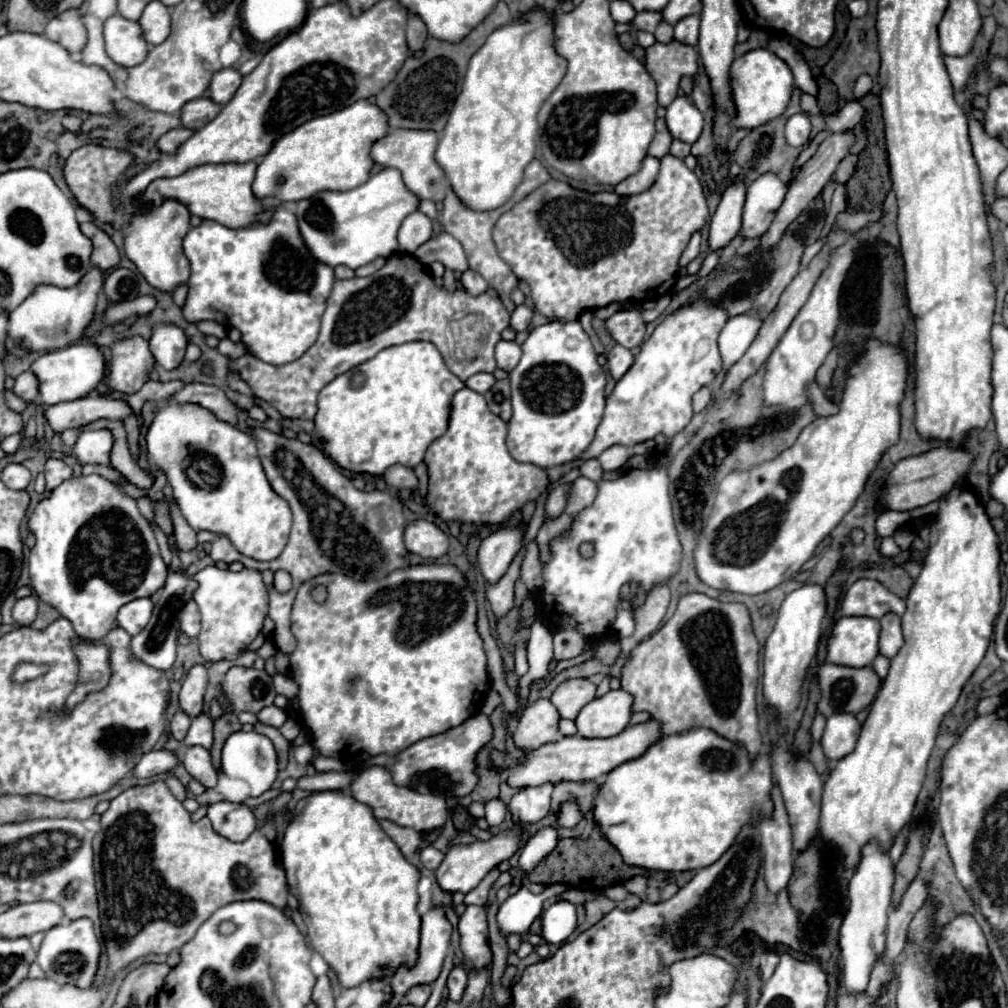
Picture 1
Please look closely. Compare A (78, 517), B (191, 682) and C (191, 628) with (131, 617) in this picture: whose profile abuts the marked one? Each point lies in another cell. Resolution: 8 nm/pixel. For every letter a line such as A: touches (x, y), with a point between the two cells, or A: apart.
A: touches (127, 603)
B: apart
C: apart

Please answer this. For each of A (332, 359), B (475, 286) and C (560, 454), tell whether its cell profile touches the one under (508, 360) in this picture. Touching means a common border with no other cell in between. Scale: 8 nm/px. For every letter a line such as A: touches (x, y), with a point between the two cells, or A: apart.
A: touches (494, 354)
B: apart
C: touches (518, 360)

